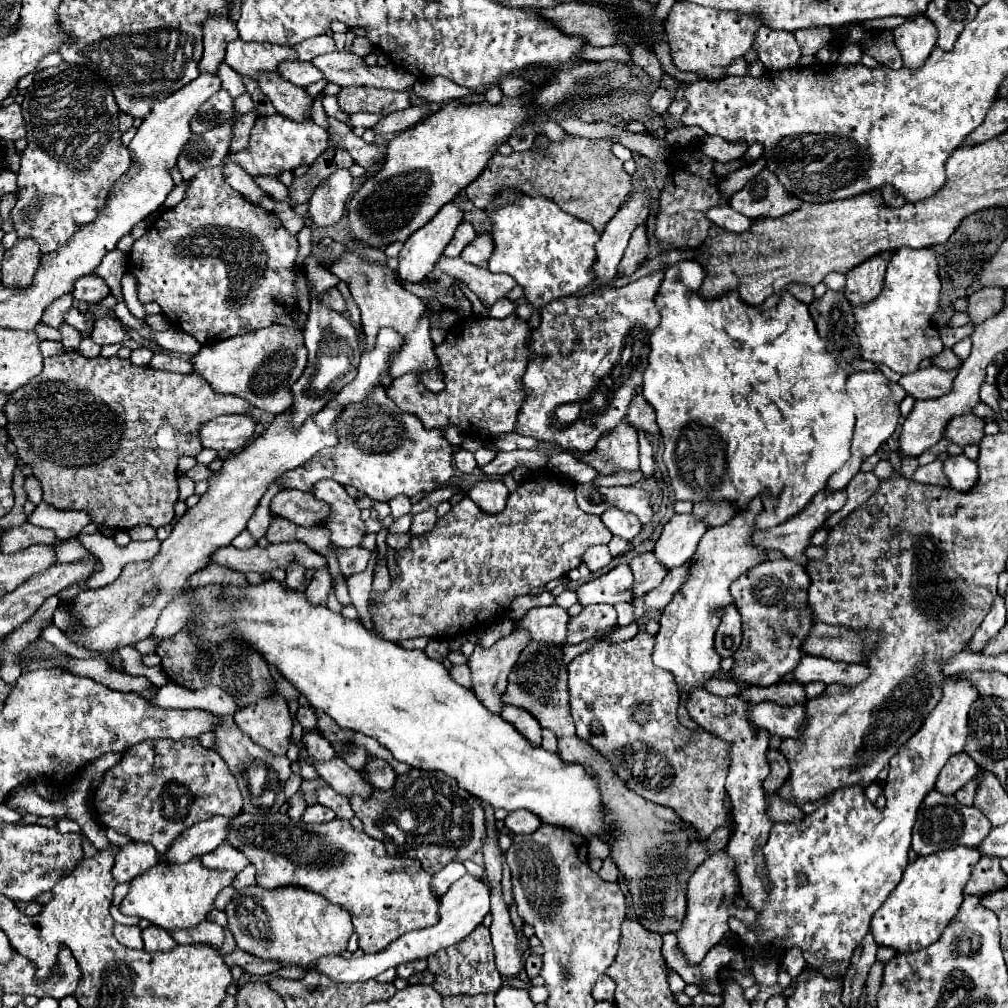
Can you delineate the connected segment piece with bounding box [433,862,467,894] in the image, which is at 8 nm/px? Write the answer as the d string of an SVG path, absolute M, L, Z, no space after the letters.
M451 862L449 866L445 866L441 872L433 874L433 886L437 890L437 894L443 894L449 890L449 886L459 880L463 874L465 874L465 866L461 862Z

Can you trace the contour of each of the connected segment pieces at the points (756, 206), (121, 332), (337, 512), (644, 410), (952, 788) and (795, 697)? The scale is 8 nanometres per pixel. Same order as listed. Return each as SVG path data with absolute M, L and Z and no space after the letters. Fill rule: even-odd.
M763 168L753 180L731 196L729 204L733 210L749 218L777 218L797 210L803 202L793 198L793 194L789 194L781 182L777 182L777 176L771 170Z
M99 318L93 326L93 332L91 332L91 340L99 346L105 346L105 344L121 344L125 338L125 328L119 320L115 318Z
M321 480L315 484L313 496L325 500L327 504L331 500L331 522L327 520L325 524L331 528L331 542L339 548L361 546L365 536L365 522L361 520L355 500L345 492L345 488L335 480Z
M637 390L637 394L633 396L633 402L629 404L629 414L627 420L631 426L635 426L637 430L645 430L651 434L659 432L659 426L655 422L655 410L649 406L649 402L641 396L641 390Z
M967 752L953 754L953 758L949 758L949 762L943 766L943 770L941 770L939 778L937 778L935 788L941 790L941 794L955 794L977 772L979 772L979 768L975 766L973 758L969 758Z
M777 682L773 686L749 686L743 690L747 702L775 702L779 706L803 706L807 702L805 688L799 682Z

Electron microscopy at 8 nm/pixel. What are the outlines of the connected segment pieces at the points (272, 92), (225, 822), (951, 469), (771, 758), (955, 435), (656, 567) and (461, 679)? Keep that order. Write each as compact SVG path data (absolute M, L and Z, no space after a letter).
M263 74L261 78L257 78L257 84L279 114L293 120L303 120L311 114L313 98L309 98L303 88L283 80L279 74Z
M217 816L193 824L177 838L177 842L171 844L169 852L165 852L163 858L169 862L187 862L193 856L203 856L215 850L219 844L225 842L225 834L229 834L229 820L233 818Z
M947 456L943 460L943 472L955 490L969 490L977 482L977 462L961 456Z
M767 750L767 762L769 762L769 776L763 782L763 788L767 794L773 794L789 776L789 766L785 756L779 750Z
M961 414L961 418L953 418L949 422L949 430L945 430L943 438L951 440L953 444L967 446L967 444L979 444L985 428L985 418L979 418L975 414Z
M645 552L633 558L631 568L635 574L635 584L633 584L635 596L643 596L649 590L657 588L663 582L663 578L669 574L669 570L665 570L665 566L657 562L657 556L653 552Z
M463 664L463 666L451 666L449 674L451 674L451 678L453 678L455 682L459 682L461 686L465 686L465 688L471 686L471 672L469 672L467 664Z

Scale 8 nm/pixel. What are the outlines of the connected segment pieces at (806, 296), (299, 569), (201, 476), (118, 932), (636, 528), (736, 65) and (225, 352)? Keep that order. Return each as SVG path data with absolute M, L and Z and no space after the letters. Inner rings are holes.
M789 284L787 286L787 290L795 296L795 298L799 298L801 302L805 302L805 304L809 305L813 302L813 288L809 288L809 286L801 286L801 284Z
M291 562L287 566L285 583L287 587L294 590L303 589L303 582L306 574L305 568L299 562Z
M195 464L191 470L187 470L187 476L193 480L193 482L199 482L199 480L207 480L211 476L211 468L205 466L205 464Z
M115 924L113 934L115 934L115 938L117 938L123 946L127 946L127 948L137 948L137 950L143 948L141 928L139 928L139 926L121 926L121 924Z
M609 508L601 516L603 524L619 538L623 540L633 540L641 532L641 522L633 514L623 514L619 508Z
M744 59L734 60L725 72L725 76L744 76L745 74L747 74L747 62Z
M273 324L263 330L255 330L227 340L217 340L213 344L205 344L191 358L191 364L195 372L203 376L215 392L241 396L261 410L279 414L291 402L289 386L303 374L307 366L303 330Z

